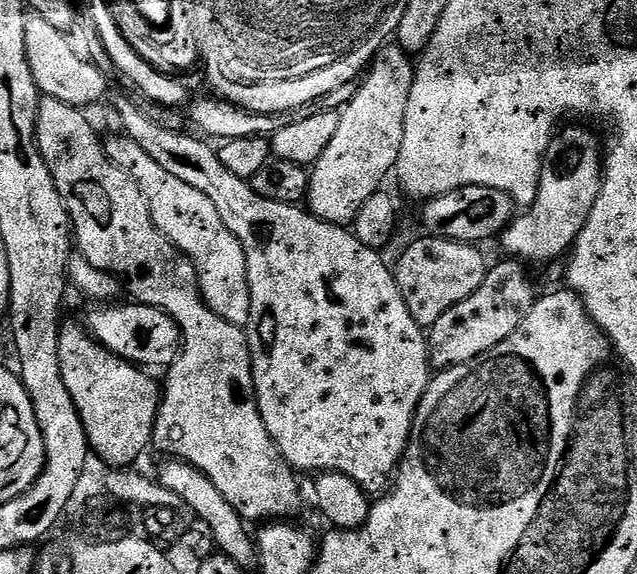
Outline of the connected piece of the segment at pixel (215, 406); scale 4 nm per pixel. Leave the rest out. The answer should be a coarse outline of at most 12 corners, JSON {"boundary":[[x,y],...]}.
{"boundary":[[83,111],[36,144],[79,255],[180,327],[152,431],[246,522],[300,484],[262,422],[243,327]]}

